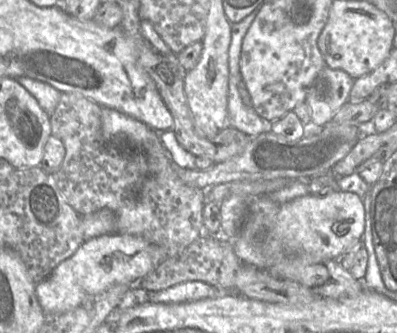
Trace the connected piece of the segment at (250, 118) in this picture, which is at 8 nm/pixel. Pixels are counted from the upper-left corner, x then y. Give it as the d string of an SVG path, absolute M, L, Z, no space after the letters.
M237 63L237 73L235 72L234 77L229 71L227 126L236 128L250 137L256 137L269 130L268 124L271 122L262 119L253 107L243 103L238 90L241 79L240 63Z

